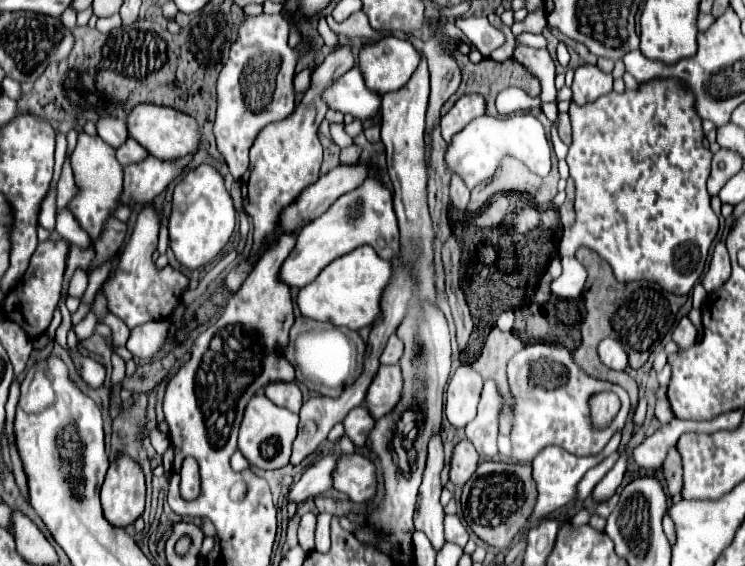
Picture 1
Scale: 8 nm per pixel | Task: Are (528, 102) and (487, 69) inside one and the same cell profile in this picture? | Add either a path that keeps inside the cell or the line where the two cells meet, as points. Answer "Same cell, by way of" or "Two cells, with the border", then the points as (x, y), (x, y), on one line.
Two cells, with the border (500, 116), (495, 107), (495, 101), (497, 95), (502, 90), (509, 87), (518, 87), (530, 96), (539, 96)

